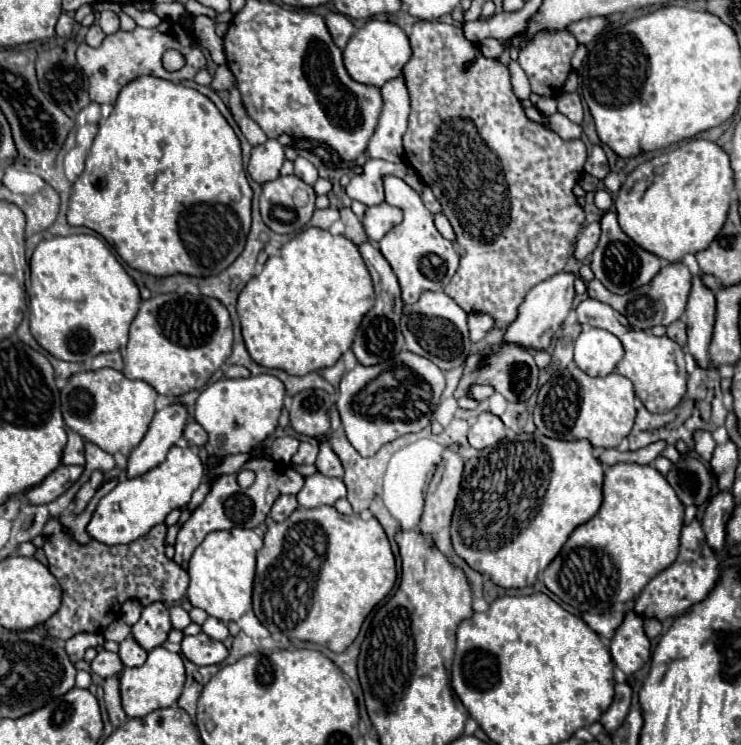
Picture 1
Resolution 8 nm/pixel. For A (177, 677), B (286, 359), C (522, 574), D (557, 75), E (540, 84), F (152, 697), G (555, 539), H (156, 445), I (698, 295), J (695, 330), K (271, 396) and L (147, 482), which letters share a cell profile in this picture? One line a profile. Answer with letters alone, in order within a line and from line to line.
A F
B
C G
D E
H
I J
K
L

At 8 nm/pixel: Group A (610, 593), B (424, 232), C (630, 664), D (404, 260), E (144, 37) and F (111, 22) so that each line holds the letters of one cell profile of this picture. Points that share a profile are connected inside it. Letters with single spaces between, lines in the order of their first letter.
A
B D
C
E
F

